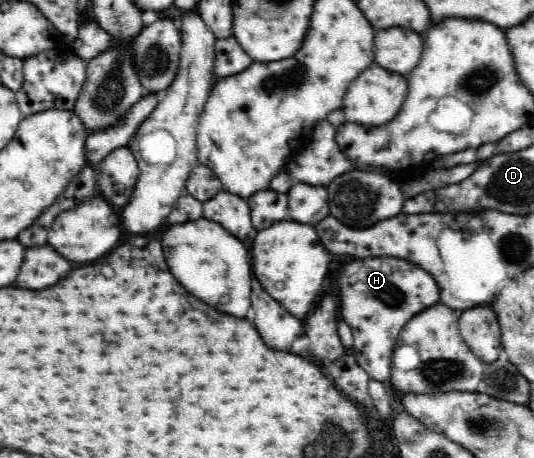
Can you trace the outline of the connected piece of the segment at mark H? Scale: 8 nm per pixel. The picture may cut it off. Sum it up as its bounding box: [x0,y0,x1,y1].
[331,258,440,382]

